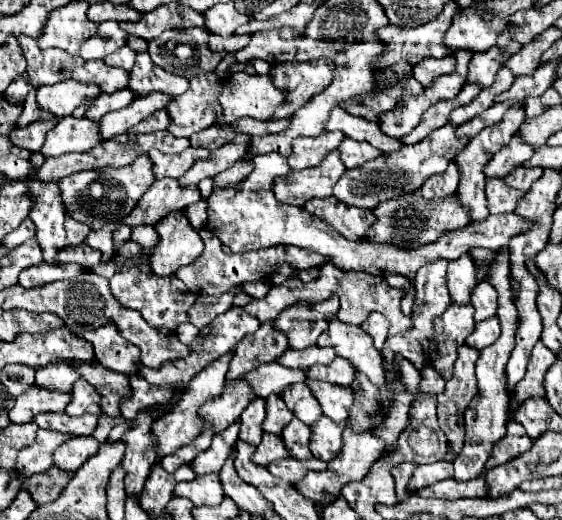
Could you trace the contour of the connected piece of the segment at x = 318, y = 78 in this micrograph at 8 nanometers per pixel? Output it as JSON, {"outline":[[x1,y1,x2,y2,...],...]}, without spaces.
{"outline":[[328,59,298,63,298,61,286,61,270,69,272,81,276,87,284,87,288,91,288,99,280,111,272,119,282,119,292,115,298,107,302,107,314,93,324,91,336,73,336,65]]}

